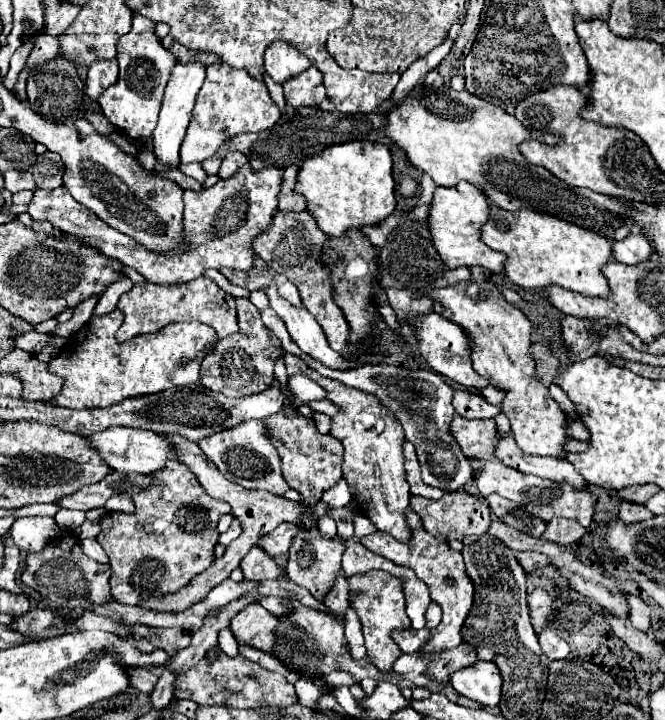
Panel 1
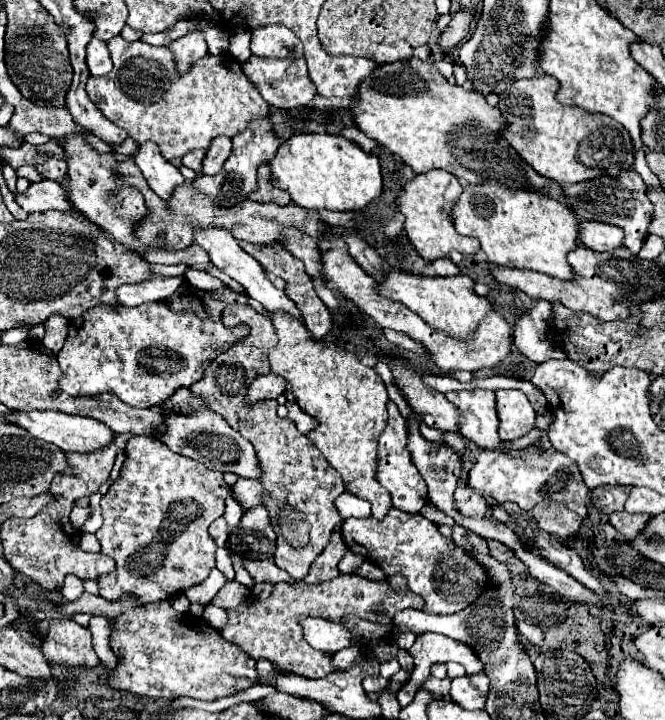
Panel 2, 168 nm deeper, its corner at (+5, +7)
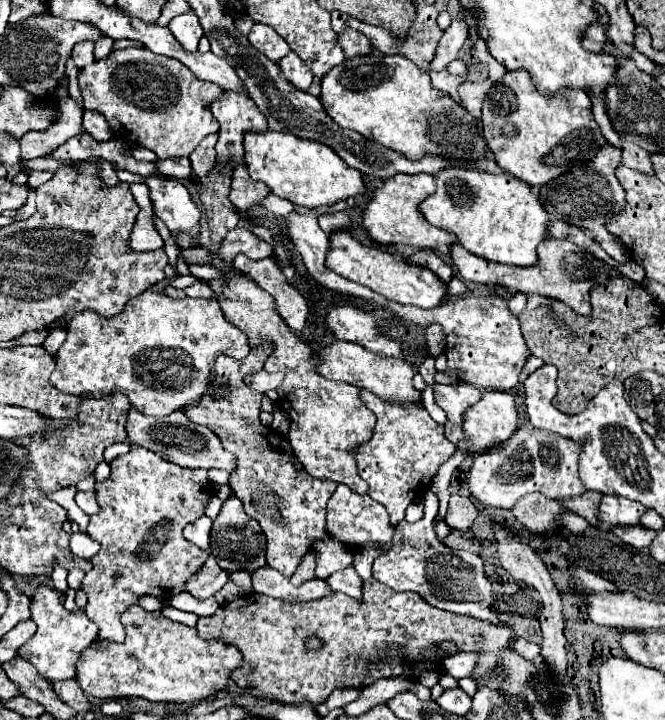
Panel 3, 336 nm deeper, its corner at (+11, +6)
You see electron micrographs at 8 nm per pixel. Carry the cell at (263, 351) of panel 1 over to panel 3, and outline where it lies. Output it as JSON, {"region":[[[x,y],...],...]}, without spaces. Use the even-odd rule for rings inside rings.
{"region":[[[263,343],[261,351],[253,351],[241,361],[225,355],[217,357],[217,375],[209,385],[209,395],[189,407],[185,415],[193,419],[193,423],[209,427],[221,439],[223,449],[237,457],[235,471],[229,475],[229,487],[233,495],[241,499],[245,513],[261,525],[267,537],[267,565],[291,577],[303,555],[309,553],[311,543],[325,537],[325,505],[337,485],[313,479],[305,471],[293,471],[293,449],[285,435],[271,429],[267,431],[267,427],[261,425],[259,413],[263,395],[245,387],[243,377],[263,369],[267,351],[271,351],[271,347]]]}

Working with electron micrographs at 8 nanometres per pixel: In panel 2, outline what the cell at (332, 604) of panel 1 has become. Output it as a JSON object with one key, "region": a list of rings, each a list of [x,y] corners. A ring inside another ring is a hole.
{"region":[[[335,532],[335,534],[331,536],[329,546],[319,554],[319,558],[315,560],[315,564],[311,566],[305,582],[307,582],[307,584],[321,584],[321,582],[327,582],[327,580],[337,578],[337,576],[341,574],[339,568],[337,568],[337,564],[339,564],[339,560],[343,558],[343,554],[345,554],[347,550],[349,550],[349,548],[347,548],[347,544],[343,542],[341,534]]]}

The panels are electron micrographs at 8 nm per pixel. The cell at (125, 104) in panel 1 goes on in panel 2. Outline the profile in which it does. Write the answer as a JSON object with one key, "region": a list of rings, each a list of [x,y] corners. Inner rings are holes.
{"region":[[[113,36],[107,42],[107,46],[111,52],[113,70],[111,74],[101,78],[93,78],[93,76],[89,78],[87,82],[89,98],[95,102],[95,106],[99,106],[99,110],[113,124],[123,128],[139,144],[147,140],[159,142],[163,156],[167,160],[181,158],[187,152],[193,152],[197,148],[207,148],[211,140],[221,134],[235,136],[243,132],[253,120],[265,118],[269,114],[269,104],[263,102],[263,96],[259,94],[257,86],[243,74],[241,64],[231,54],[219,54],[219,56],[207,54],[195,64],[195,70],[191,70],[191,74],[185,74],[183,78],[175,78],[169,48],[155,48],[141,40],[125,42],[121,36]]]}

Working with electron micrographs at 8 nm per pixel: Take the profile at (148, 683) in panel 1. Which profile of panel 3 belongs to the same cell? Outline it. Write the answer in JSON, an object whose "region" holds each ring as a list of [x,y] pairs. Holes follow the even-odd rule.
{"region":[[[131,445],[131,451],[127,455],[115,457],[111,463],[111,475],[107,481],[95,485],[95,495],[99,503],[99,513],[89,517],[87,533],[91,539],[95,539],[101,549],[97,555],[91,557],[93,569],[85,573],[85,579],[81,581],[81,591],[87,595],[87,617],[99,625],[99,639],[123,639],[123,627],[121,627],[121,613],[137,603],[139,595],[155,595],[163,601],[171,599],[173,595],[183,591],[185,581],[197,573],[203,563],[207,561],[209,553],[201,551],[199,547],[193,547],[183,537],[185,523],[191,523],[193,519],[199,519],[203,515],[207,499],[215,493],[213,485],[207,485],[207,471],[205,469],[185,469],[177,467],[159,455],[153,455],[153,451],[145,451],[145,447]]]}

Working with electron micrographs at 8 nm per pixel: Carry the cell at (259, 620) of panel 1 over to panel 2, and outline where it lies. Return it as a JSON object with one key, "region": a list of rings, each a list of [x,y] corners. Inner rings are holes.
{"region":[[[357,574],[337,576],[323,584],[305,584],[305,582],[279,582],[273,588],[273,594],[267,600],[245,600],[229,612],[229,622],[221,628],[225,640],[237,644],[243,652],[247,652],[255,660],[271,660],[279,670],[295,672],[305,678],[323,678],[331,672],[331,656],[323,652],[315,652],[307,640],[303,638],[303,630],[297,624],[301,614],[327,618],[331,622],[339,622],[345,614],[357,614],[361,618],[369,618],[371,610],[383,610],[383,618],[377,622],[393,622],[393,616],[403,608],[423,608],[423,598],[413,592],[393,592],[387,582],[371,582]],[[355,582],[355,592],[349,586]]]}

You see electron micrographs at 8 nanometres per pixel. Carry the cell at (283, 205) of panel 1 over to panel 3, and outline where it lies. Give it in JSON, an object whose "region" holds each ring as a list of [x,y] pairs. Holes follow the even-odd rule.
{"region":[[[237,165],[233,171],[233,187],[229,193],[229,201],[237,209],[249,209],[255,207],[265,195],[269,193],[269,187],[261,181],[253,181],[247,173],[245,165]]]}

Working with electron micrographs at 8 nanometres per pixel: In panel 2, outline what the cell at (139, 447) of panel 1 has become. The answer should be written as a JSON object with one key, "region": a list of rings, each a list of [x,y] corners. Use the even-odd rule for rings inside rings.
{"region":[[[31,410],[31,412],[13,412],[9,416],[11,422],[15,422],[17,426],[23,426],[25,430],[29,430],[35,438],[51,442],[59,448],[63,448],[65,452],[95,452],[101,450],[105,446],[109,446],[115,438],[115,432],[95,420],[95,418],[87,418],[87,416],[71,416],[71,414],[63,414],[63,412],[39,412],[39,410]]]}

